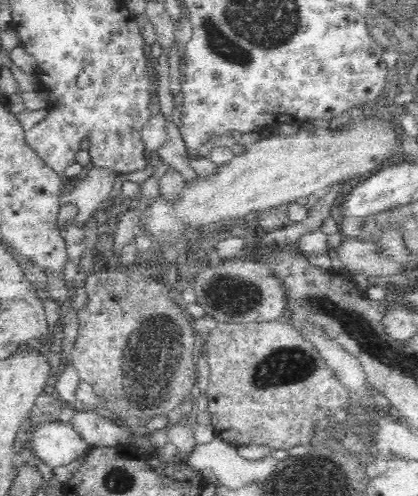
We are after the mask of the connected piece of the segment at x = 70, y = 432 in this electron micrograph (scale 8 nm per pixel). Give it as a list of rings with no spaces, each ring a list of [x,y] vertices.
[[[61,419],[40,423],[32,437],[33,460],[42,460],[52,469],[67,466],[90,449],[80,431]]]

